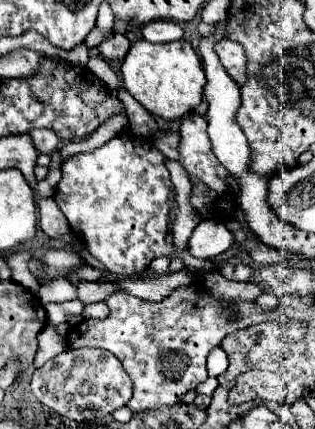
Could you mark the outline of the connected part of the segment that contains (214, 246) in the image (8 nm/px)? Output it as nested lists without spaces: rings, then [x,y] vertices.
[[[215,218],[201,220],[189,238],[189,252],[198,259],[215,258],[235,244],[235,234]]]

